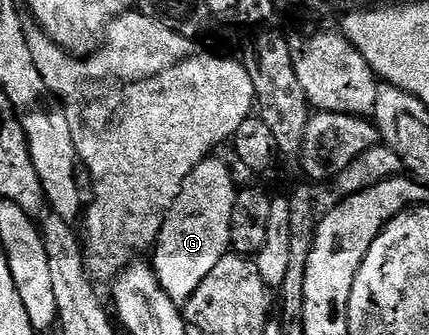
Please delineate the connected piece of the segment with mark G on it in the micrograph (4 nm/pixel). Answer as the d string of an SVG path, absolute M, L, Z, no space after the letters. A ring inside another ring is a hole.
M174 201L165 214L152 251L153 262L151 261L151 269L161 283L164 297L174 304L184 304L193 295L195 288L199 288L199 284L207 280L211 268L219 264L226 249L224 246L227 246L226 239L225 242L221 239L221 233L224 235L228 231L231 213L228 205L196 210L181 201Z

